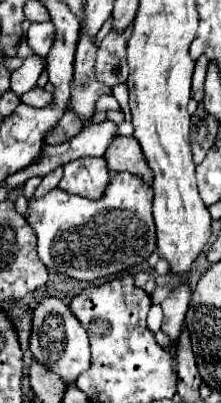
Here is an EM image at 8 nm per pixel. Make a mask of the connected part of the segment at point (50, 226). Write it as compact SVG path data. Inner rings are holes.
M123 171L115 173L111 185L105 189L105 195L97 201L81 195L69 195L61 189L53 189L41 199L29 199L27 223L35 229L39 237L37 243L39 257L49 269L69 275L73 279L95 281L137 267L139 263L149 259L149 255L155 251L155 223L151 207L153 207L153 187L143 183L143 179L139 179L137 175Z

